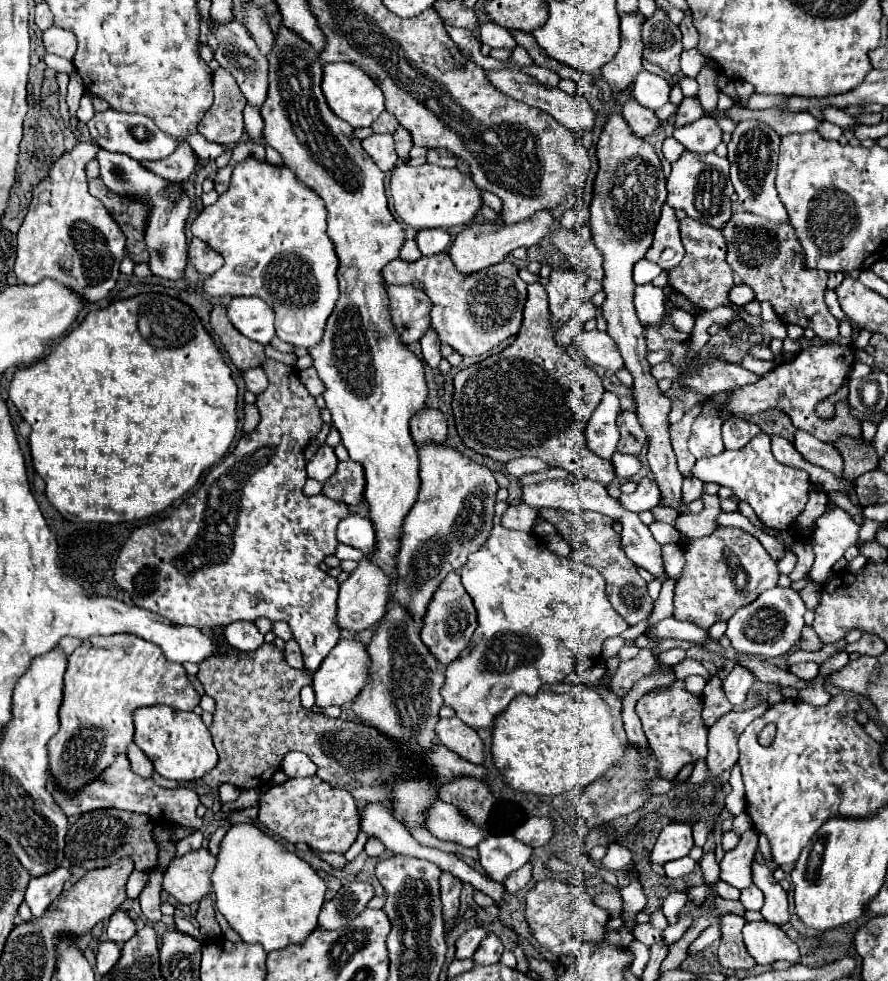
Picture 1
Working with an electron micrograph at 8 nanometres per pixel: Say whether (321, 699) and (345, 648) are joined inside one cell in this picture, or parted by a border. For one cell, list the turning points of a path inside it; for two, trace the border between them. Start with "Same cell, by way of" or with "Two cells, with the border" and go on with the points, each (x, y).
Same cell, by way of (346, 671)

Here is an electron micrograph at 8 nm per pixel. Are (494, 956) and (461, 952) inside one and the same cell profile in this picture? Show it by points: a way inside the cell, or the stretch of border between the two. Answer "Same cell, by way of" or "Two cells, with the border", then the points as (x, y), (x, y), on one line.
Two cells, with the border (473, 958), (474, 953), (478, 950), (478, 947), (480, 946), (480, 943), (487, 937), (488, 931)

